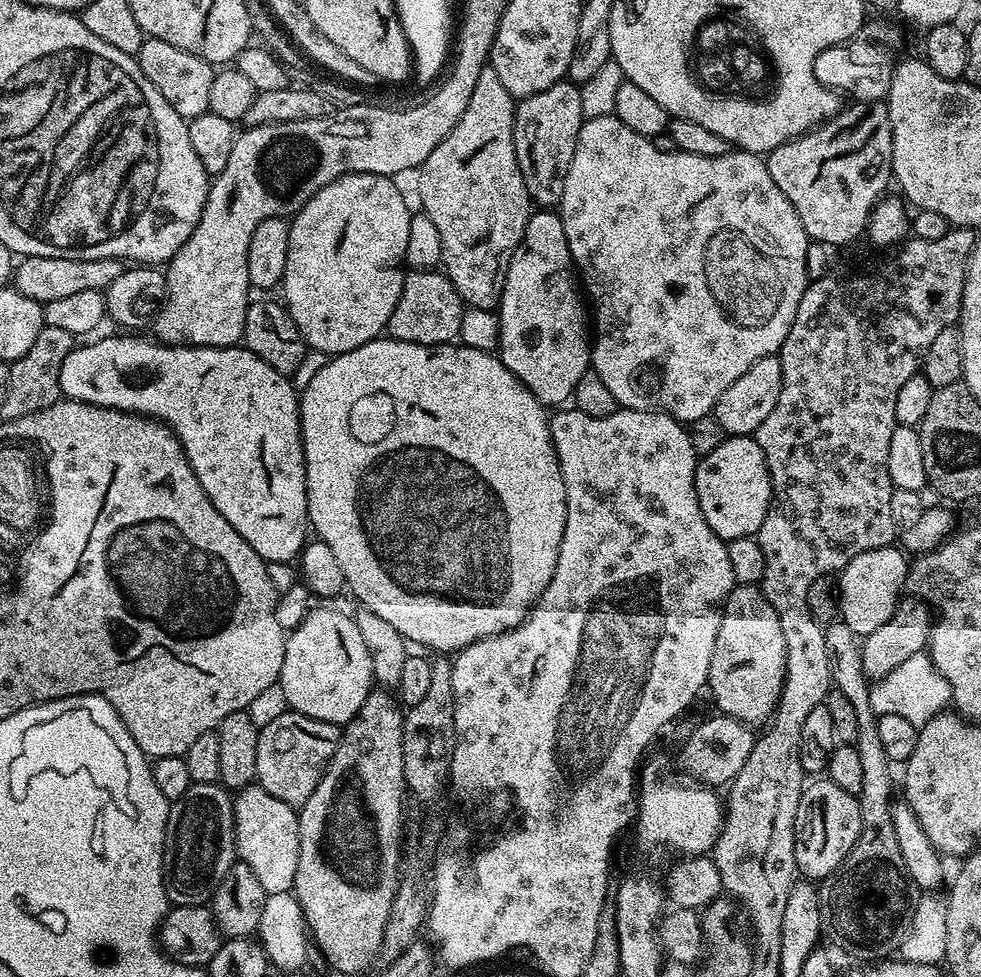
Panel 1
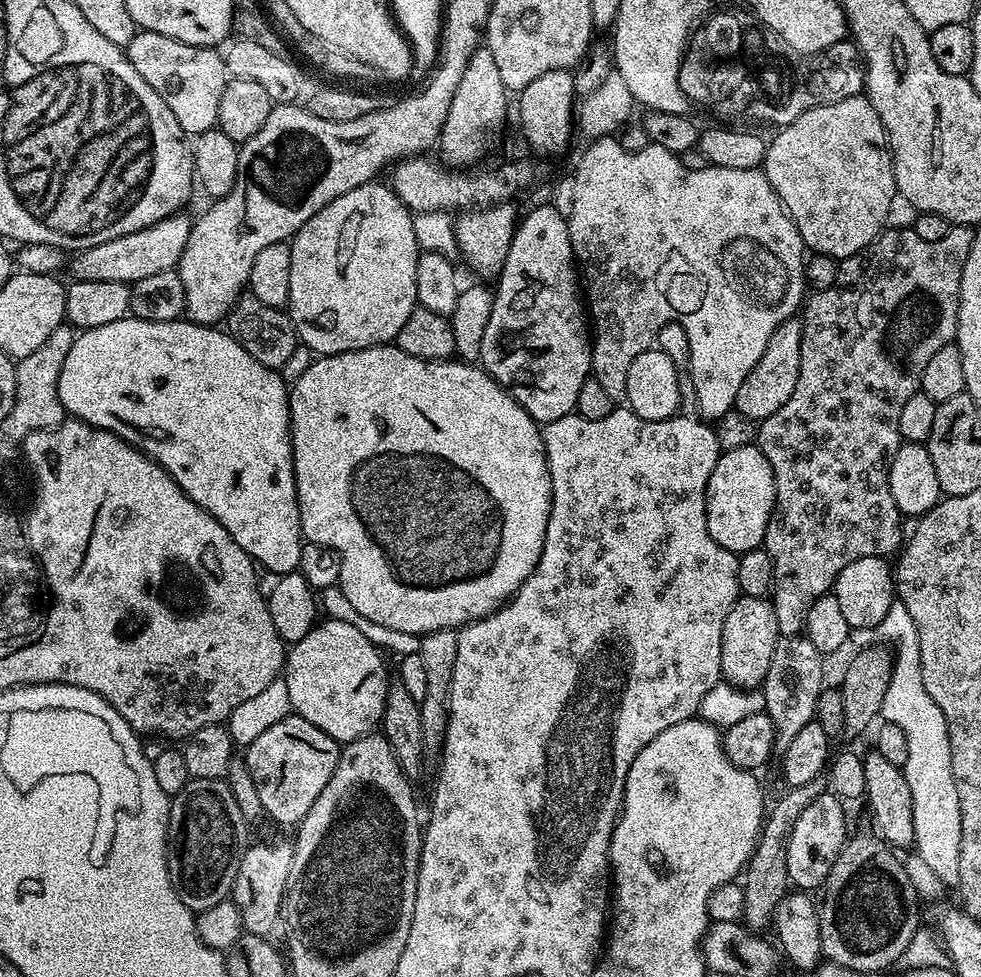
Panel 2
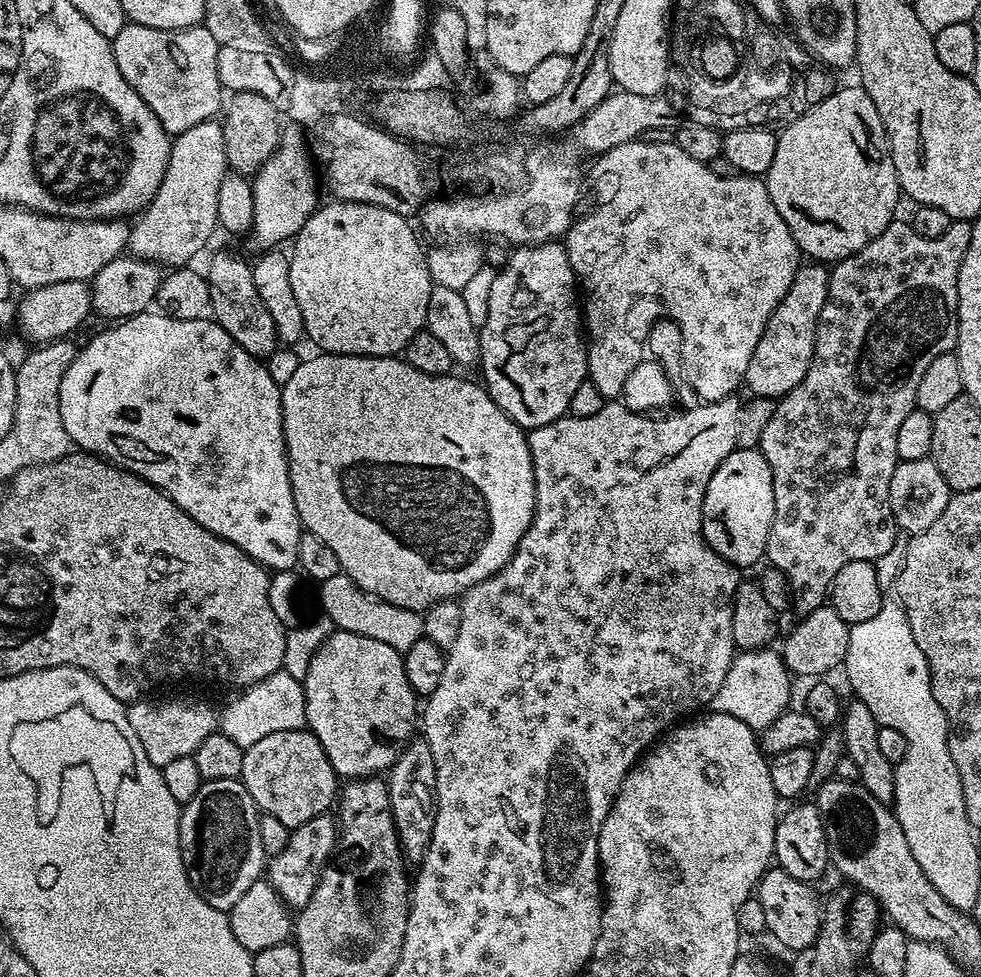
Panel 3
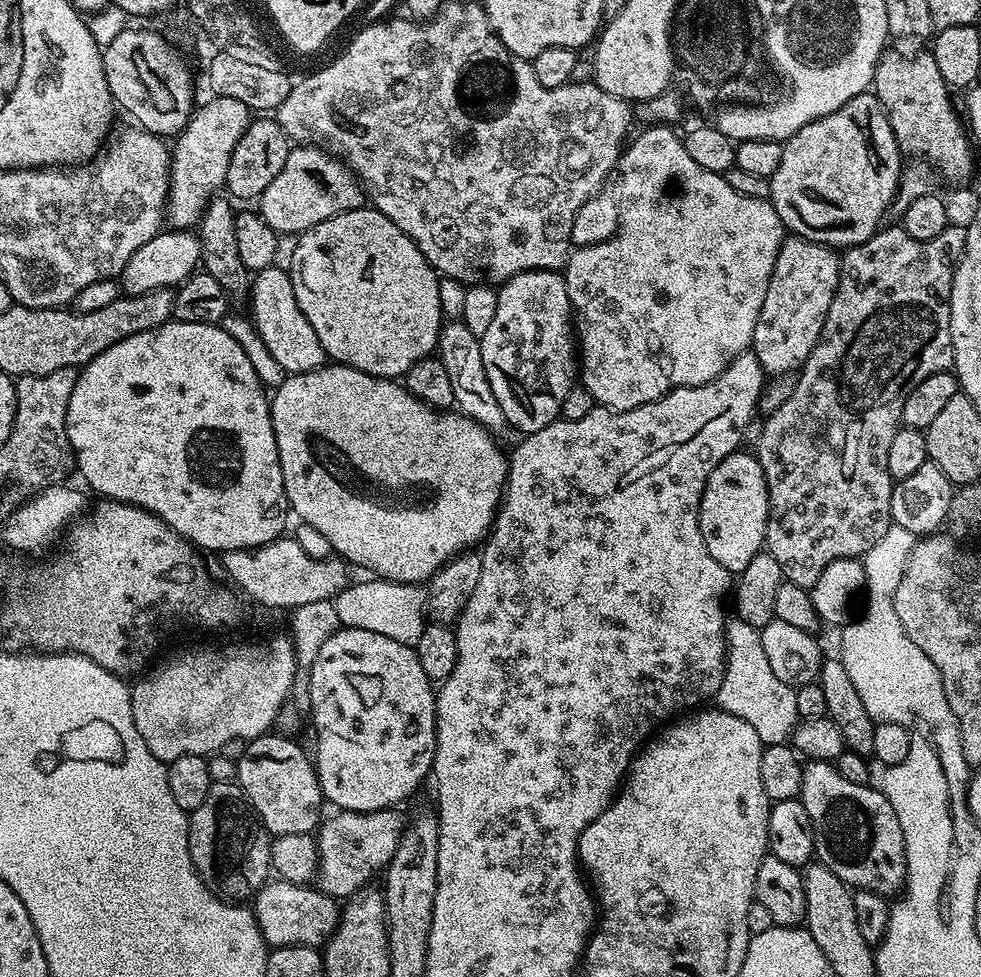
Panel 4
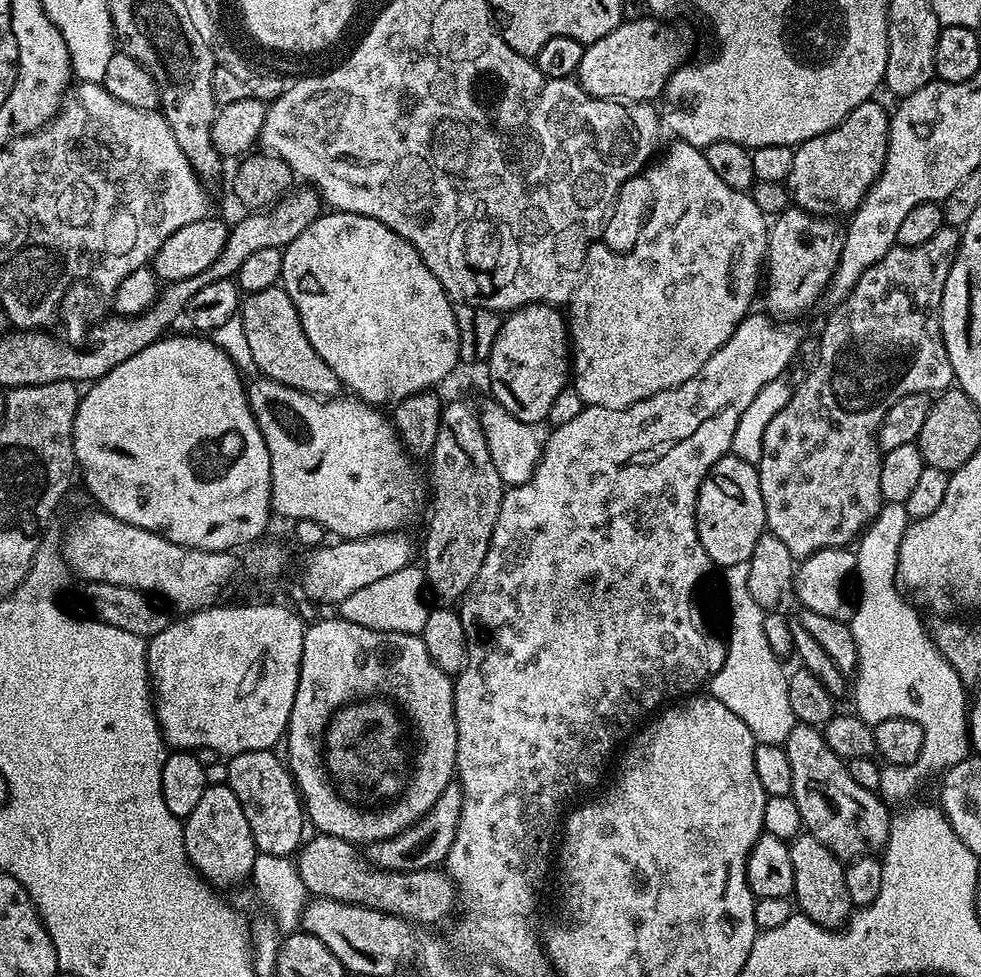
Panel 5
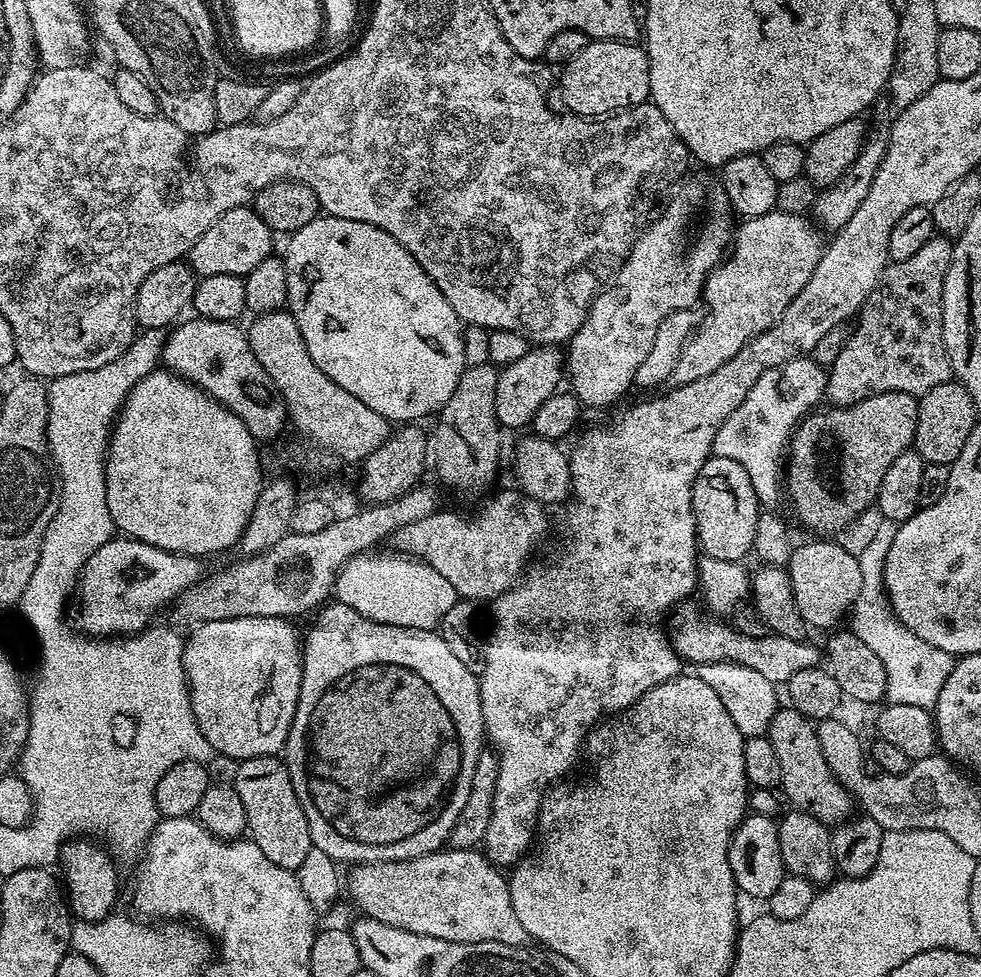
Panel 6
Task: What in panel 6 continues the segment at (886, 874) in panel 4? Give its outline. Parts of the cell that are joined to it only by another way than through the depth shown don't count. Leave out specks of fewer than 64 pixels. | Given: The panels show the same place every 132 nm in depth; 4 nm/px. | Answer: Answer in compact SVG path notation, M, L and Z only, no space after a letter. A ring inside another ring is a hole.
M777 707L767 730L767 738L778 753L778 766L782 766L780 788L793 809L818 818L823 824L843 822L853 815L854 800L831 774L819 746L817 725L805 718L794 707Z

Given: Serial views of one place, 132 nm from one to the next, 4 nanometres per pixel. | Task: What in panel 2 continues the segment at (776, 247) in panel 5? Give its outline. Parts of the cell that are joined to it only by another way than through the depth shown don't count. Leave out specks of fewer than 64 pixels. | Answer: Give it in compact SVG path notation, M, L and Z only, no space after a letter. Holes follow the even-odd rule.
M793 318L780 324L770 336L754 370L750 370L742 386L738 386L735 411L741 412L753 422L759 422L774 414L775 410L780 409L787 398L790 398L798 380L798 370L801 369L801 326L802 322Z

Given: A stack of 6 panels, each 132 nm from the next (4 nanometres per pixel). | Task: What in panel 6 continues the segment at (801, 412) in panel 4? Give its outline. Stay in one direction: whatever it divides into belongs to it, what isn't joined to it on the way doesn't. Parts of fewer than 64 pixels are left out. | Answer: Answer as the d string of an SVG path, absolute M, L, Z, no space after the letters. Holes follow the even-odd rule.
M937 234L930 242L926 242L926 246L922 246L922 250L918 250L918 254L905 260L893 260L885 268L876 283L876 289L860 308L855 321L856 328L854 324L849 331L846 346L842 346L842 354L838 354L831 368L827 369L826 396L833 405L857 404L877 392L923 394L929 388L942 386L953 379L952 363L944 345L944 279L952 261L952 245L951 239Z

